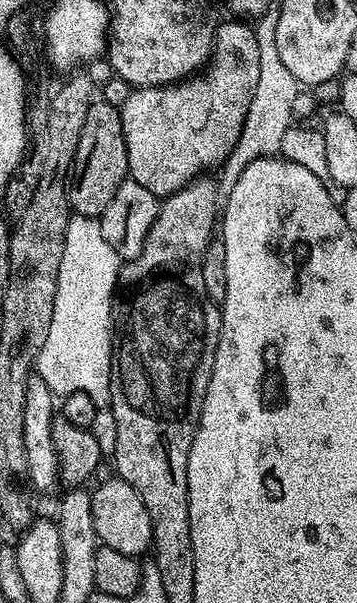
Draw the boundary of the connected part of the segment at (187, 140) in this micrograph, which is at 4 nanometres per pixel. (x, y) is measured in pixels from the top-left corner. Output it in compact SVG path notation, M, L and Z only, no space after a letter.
M240 18L229 19L225 24L224 21L217 23L212 54L199 74L178 84L163 84L161 88L133 88L125 104L119 107L122 134L126 138L128 175L158 198L173 196L192 180L211 173L208 172L211 168L219 169L242 134L250 98L254 98L254 86L258 86L258 38L251 23Z

